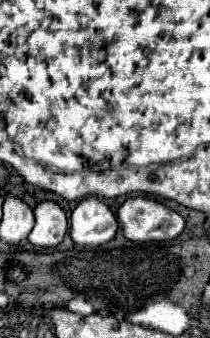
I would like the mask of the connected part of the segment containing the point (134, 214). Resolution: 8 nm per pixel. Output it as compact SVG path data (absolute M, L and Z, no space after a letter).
M135 195L129 197L117 211L123 235L135 243L173 241L185 229L185 219L167 205Z

